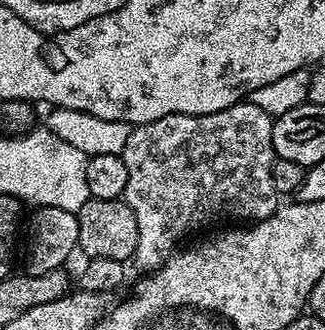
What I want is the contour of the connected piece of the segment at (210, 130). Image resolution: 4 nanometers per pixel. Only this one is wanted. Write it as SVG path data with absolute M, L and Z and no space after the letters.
M249 99L224 111L204 115L173 113L152 123L133 126L121 157L124 167L128 167L124 200L128 207L132 207L132 215L136 215L136 227L140 227L133 260L138 261L140 268L146 269L142 271L157 269L183 244L181 241L189 233L204 228L214 213L218 217L235 217L238 223L263 221L274 214L280 204L280 195L272 183L272 167L276 160L272 147L273 126L274 117Z

